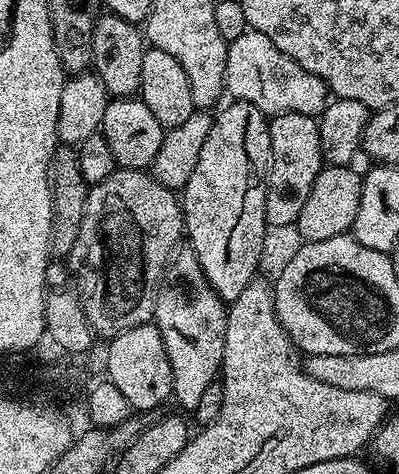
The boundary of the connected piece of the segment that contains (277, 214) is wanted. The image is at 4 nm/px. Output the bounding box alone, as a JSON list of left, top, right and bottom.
[265,113,325,228]

